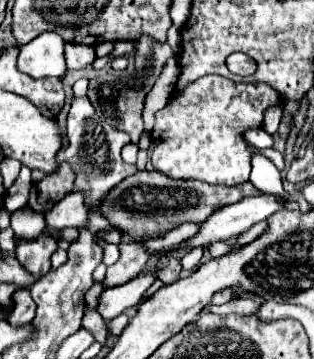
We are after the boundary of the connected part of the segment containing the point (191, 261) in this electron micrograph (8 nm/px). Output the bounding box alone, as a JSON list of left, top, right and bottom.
[182,248,202,270]

